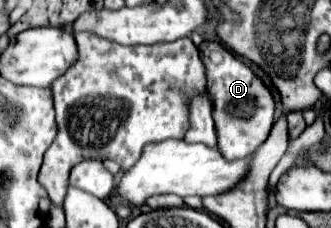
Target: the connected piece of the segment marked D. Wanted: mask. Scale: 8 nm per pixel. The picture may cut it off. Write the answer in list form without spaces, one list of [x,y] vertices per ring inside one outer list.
[[[205,40],[201,42],[199,52],[205,64],[207,92],[211,96],[213,120],[219,136],[219,144],[217,144],[219,152],[227,160],[249,156],[249,152],[255,152],[269,136],[275,118],[275,98],[271,90],[263,84],[263,80],[247,64],[243,64],[233,52],[229,52],[223,44]]]

